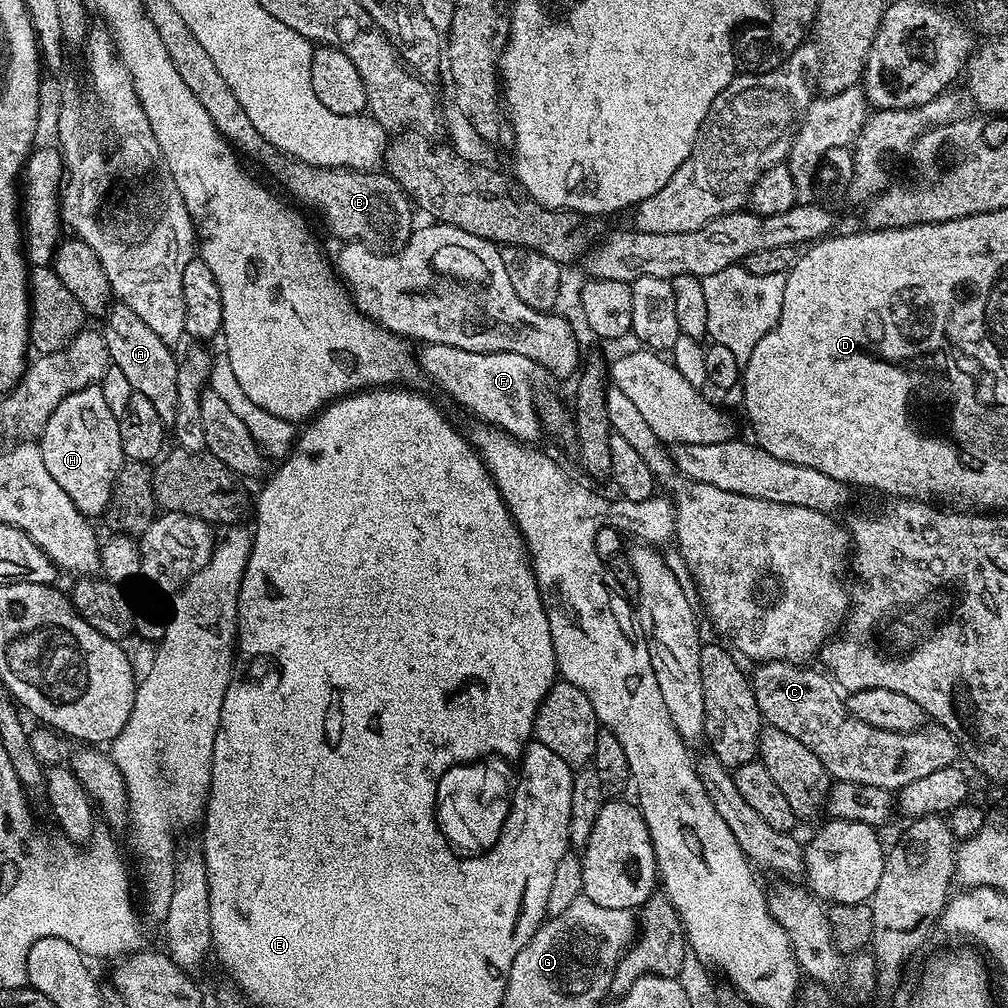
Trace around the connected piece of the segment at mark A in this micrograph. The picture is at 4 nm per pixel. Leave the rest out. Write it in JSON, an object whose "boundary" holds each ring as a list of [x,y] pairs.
{"boundary":[[[121,302],[113,303],[108,315],[103,317],[102,324],[109,361],[116,364],[122,374],[126,374],[135,391],[146,394],[146,398],[154,402],[154,410],[158,410],[165,422],[172,421],[178,406],[178,360],[175,355],[172,357],[173,349],[142,322],[138,314]]]}

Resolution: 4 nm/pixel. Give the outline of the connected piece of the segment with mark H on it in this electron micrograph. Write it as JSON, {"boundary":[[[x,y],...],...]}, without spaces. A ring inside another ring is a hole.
{"boundary":[[[99,386],[83,388],[58,402],[50,422],[40,432],[38,443],[42,450],[42,462],[50,470],[50,478],[70,494],[70,502],[89,518],[104,516],[112,497],[112,487],[123,470],[126,457],[122,450],[120,422],[110,414],[106,398],[102,398]]]}

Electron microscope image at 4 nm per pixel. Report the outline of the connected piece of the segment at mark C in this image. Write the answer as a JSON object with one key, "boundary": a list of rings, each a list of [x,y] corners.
{"boundary":[[[765,660],[755,665],[750,679],[752,682],[752,689],[754,690],[754,698],[758,702],[758,710],[765,725],[784,730],[786,734],[790,734],[790,738],[798,738],[798,742],[802,742],[802,746],[806,746],[806,750],[810,750],[810,754],[814,754],[814,758],[818,758],[818,762],[822,762],[825,773],[833,781],[845,780],[846,782],[854,782],[862,786],[878,786],[879,788],[886,788],[889,790],[899,790],[915,782],[918,778],[923,778],[936,770],[942,770],[943,767],[950,767],[955,765],[958,760],[958,745],[956,740],[951,736],[945,728],[940,727],[939,724],[932,722],[927,725],[927,728],[920,729],[918,732],[895,732],[894,730],[878,730],[878,726],[870,726],[866,722],[859,720],[857,716],[853,716],[847,710],[836,712],[836,692],[838,693],[837,685],[834,683],[831,676],[825,674],[823,671],[815,672],[812,668],[804,668],[808,666],[801,666],[796,662],[789,662],[787,660]]]}

